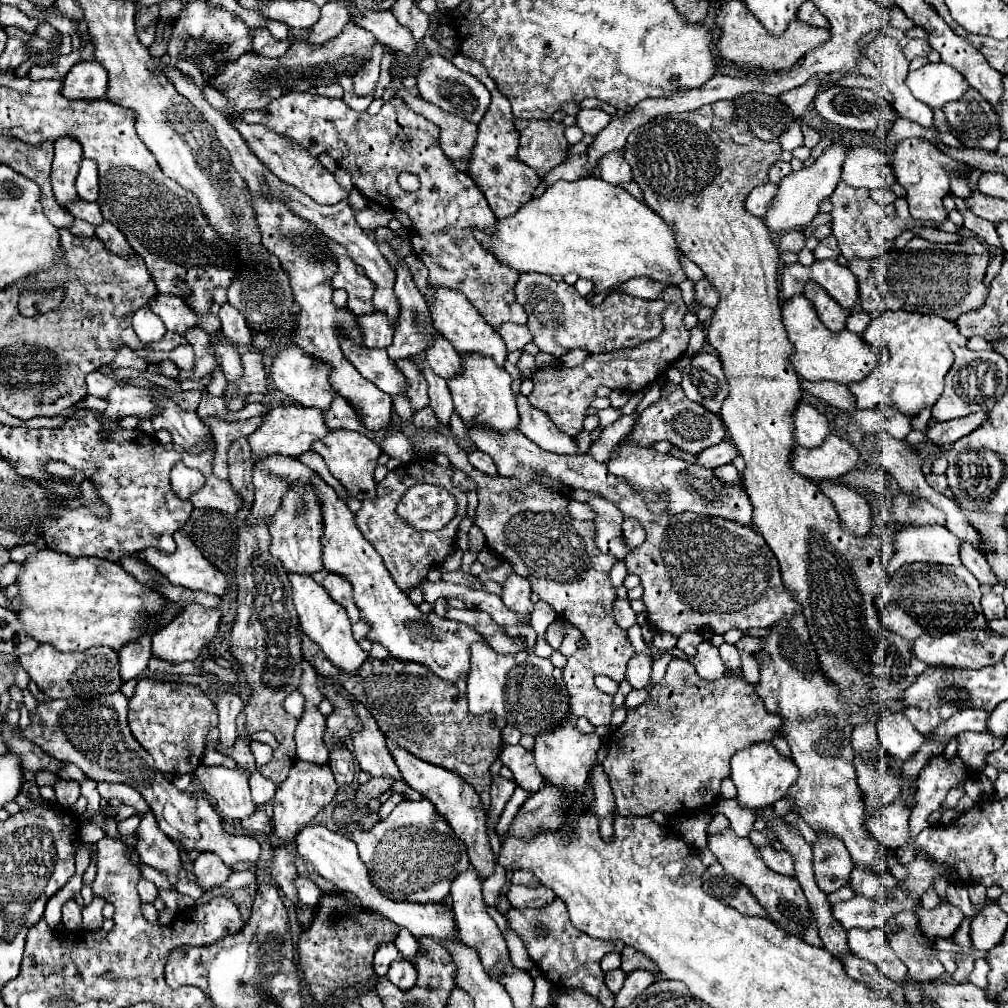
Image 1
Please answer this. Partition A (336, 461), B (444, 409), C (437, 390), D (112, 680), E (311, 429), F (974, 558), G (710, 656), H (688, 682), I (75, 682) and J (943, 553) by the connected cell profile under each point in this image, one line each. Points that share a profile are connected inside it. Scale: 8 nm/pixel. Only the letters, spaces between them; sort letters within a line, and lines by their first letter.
A
B C
D I
E
F
G
H
J

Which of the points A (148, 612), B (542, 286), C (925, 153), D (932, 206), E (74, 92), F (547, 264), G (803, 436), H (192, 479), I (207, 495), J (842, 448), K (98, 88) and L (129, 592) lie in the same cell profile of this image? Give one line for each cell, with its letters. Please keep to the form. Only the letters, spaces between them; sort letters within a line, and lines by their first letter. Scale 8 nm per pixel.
A L
B
C D
E K
F
G
H
I
J

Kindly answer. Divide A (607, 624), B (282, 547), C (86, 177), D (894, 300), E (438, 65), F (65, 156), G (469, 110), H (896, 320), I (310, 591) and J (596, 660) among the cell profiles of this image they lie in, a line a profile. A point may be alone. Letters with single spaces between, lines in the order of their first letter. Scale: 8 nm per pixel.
A J
B
C
D
E G
F
H
I

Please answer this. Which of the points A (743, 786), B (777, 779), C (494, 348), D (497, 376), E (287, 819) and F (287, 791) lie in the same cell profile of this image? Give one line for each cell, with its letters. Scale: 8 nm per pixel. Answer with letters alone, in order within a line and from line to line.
A B
C
D
E F

